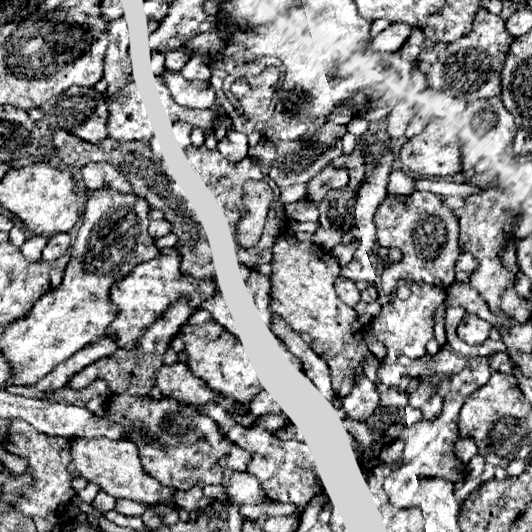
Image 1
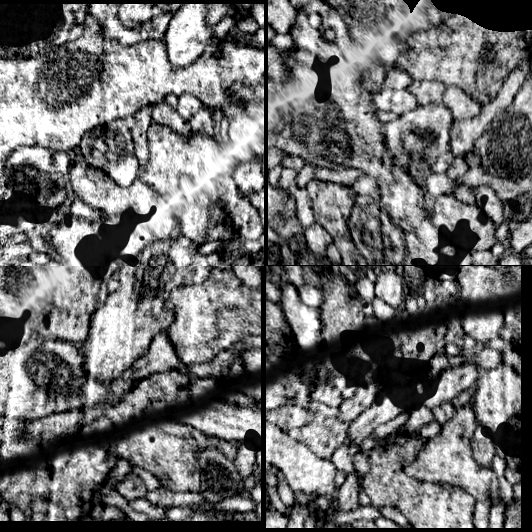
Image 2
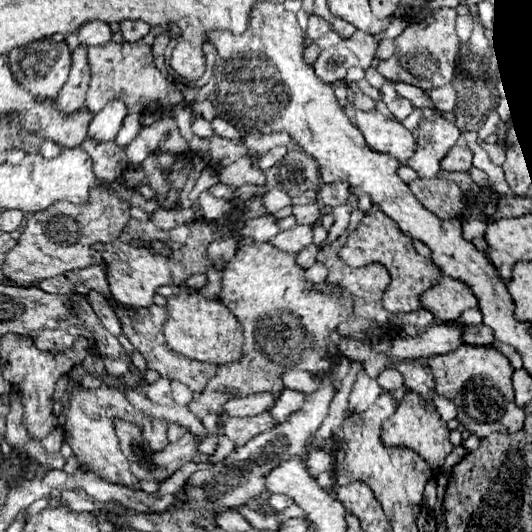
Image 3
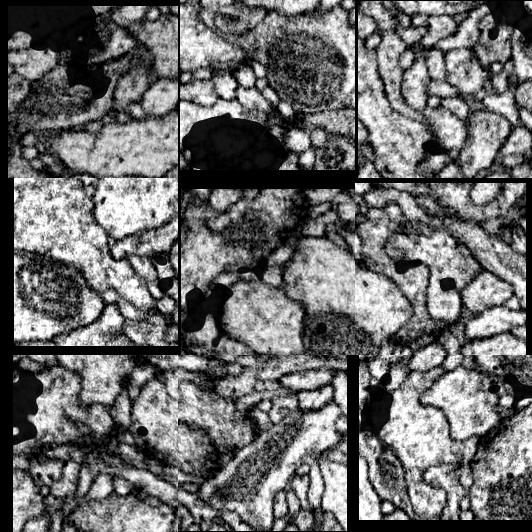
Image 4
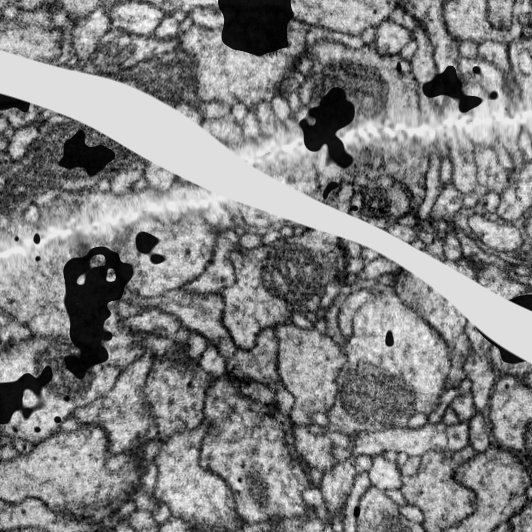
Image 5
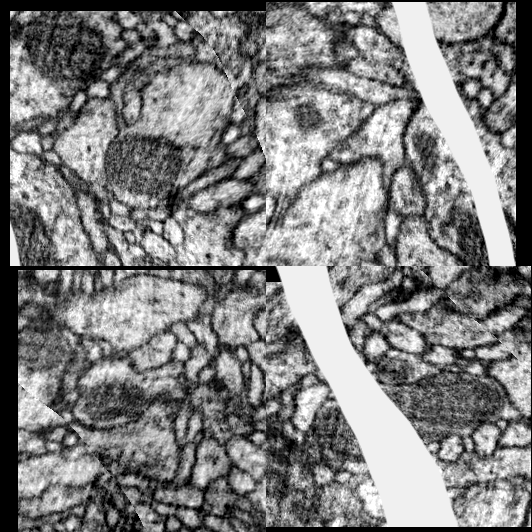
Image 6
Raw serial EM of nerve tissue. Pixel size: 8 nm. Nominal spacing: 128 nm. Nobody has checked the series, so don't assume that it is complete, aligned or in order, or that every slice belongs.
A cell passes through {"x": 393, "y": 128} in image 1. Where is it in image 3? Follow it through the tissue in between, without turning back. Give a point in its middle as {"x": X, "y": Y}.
{"x": 366, "y": 103}

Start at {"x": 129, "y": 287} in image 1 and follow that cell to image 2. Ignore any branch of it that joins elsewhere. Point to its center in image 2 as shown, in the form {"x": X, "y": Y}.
{"x": 199, "y": 329}

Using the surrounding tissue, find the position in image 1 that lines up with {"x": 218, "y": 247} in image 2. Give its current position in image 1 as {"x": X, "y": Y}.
{"x": 184, "y": 214}

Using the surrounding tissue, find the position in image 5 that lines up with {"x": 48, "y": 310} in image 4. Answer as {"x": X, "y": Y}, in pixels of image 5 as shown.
{"x": 60, "y": 390}

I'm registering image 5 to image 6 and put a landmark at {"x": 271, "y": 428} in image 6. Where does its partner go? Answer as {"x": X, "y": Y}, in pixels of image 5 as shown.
{"x": 3, "y": 138}

